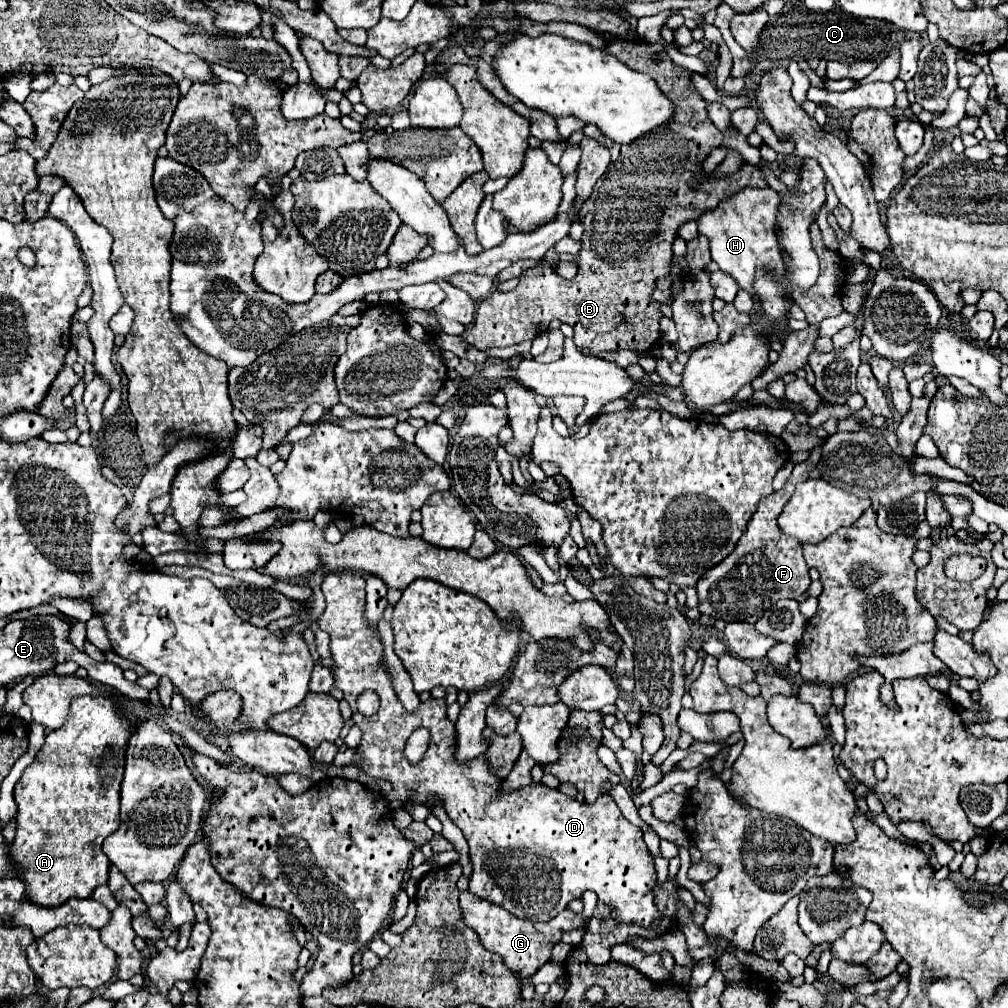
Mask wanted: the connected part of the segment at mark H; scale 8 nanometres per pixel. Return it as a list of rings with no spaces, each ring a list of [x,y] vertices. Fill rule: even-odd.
[[[745,187],[745,191],[733,195],[733,199],[725,199],[721,207],[705,211],[705,215],[697,219],[699,233],[709,239],[713,261],[719,265],[721,271],[731,275],[741,289],[753,293],[755,309],[759,309],[759,299],[753,291],[755,267],[759,265],[783,271],[783,259],[775,237],[775,215],[777,215],[777,193],[771,187],[765,189]]]

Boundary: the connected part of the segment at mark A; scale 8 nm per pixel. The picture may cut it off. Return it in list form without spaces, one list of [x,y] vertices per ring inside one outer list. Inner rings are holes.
[[[85,695],[85,697],[75,697],[71,701],[71,709],[69,709],[69,715],[67,715],[67,721],[51,731],[47,737],[45,737],[45,745],[41,747],[41,751],[37,753],[35,761],[23,771],[21,779],[17,781],[15,785],[15,803],[19,807],[19,815],[17,815],[17,833],[15,833],[15,839],[9,847],[9,855],[13,855],[13,861],[17,863],[17,867],[21,867],[21,881],[25,883],[25,897],[39,905],[39,907],[59,907],[63,905],[67,899],[71,897],[91,897],[93,891],[101,885],[107,885],[107,877],[109,877],[109,859],[107,855],[101,851],[101,845],[105,841],[107,835],[111,835],[113,831],[117,831],[119,827],[119,789],[121,789],[121,779],[123,779],[123,767],[125,767],[125,747],[127,747],[127,741],[129,741],[129,735],[133,731],[133,725],[117,711],[117,705],[115,701],[119,701],[127,711],[131,711],[133,715],[145,715],[147,713],[147,707],[141,703],[141,701],[131,701],[131,699],[125,699],[125,697],[93,697],[93,695]]]

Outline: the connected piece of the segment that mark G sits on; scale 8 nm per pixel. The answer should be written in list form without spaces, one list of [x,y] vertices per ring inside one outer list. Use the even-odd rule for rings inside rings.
[[[461,891],[461,909],[463,909],[465,925],[471,927],[481,937],[485,949],[499,953],[507,963],[507,967],[511,971],[517,971],[521,977],[531,977],[541,965],[545,965],[551,959],[553,947],[561,941],[561,935],[565,931],[587,925],[587,919],[581,913],[573,913],[571,909],[561,911],[561,915],[553,917],[549,923],[531,923],[531,921],[515,919],[503,907],[493,905],[469,891]]]

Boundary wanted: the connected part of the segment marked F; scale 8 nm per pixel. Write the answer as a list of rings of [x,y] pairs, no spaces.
[[[821,447],[813,449],[805,463],[795,465],[785,487],[781,491],[775,491],[773,495],[765,497],[759,503],[757,515],[751,517],[753,521],[749,523],[745,535],[739,539],[737,549],[727,559],[723,559],[717,567],[713,567],[713,569],[705,571],[705,575],[701,575],[695,589],[699,595],[699,611],[703,615],[711,615],[711,617],[717,617],[723,621],[755,623],[765,613],[765,609],[769,609],[777,599],[783,599],[783,597],[795,599],[809,589],[809,585],[811,585],[809,567],[803,559],[801,543],[797,543],[797,539],[785,535],[777,527],[777,515],[783,511],[785,503],[791,499],[795,485],[809,477],[809,473],[817,465],[819,457],[821,457]]]

